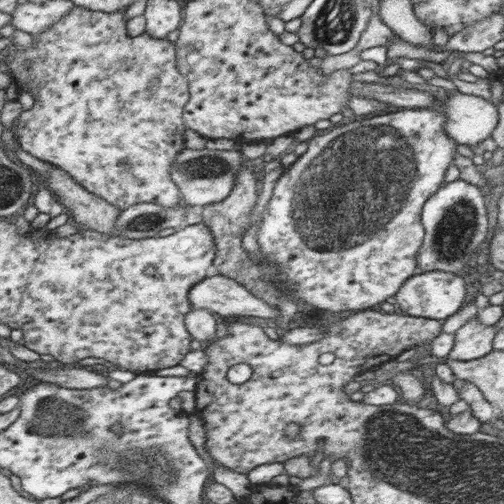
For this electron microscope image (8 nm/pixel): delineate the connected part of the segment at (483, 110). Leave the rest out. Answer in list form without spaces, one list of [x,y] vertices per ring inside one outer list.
[[[452,92],[443,107],[444,134],[457,144],[475,148],[492,135],[499,122],[495,104],[480,96]]]

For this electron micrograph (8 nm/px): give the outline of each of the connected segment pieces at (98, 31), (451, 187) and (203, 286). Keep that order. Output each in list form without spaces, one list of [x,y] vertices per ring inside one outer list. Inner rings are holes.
[[[75,6],[66,16],[51,26],[50,32],[58,32],[58,36],[56,36],[58,46],[54,48],[54,52],[48,58],[44,58],[44,56],[40,58],[40,76],[42,78],[38,78],[38,90],[36,88],[32,90],[34,106],[20,114],[14,127],[15,137],[24,152],[30,153],[54,167],[64,169],[72,180],[78,182],[84,189],[104,198],[104,201],[116,205],[116,208],[121,211],[140,203],[154,203],[162,205],[164,208],[178,207],[181,193],[179,186],[174,184],[174,180],[170,180],[170,173],[176,156],[179,156],[178,152],[184,148],[184,130],[186,130],[184,124],[186,122],[182,122],[182,114],[186,110],[186,104],[191,100],[190,82],[178,70],[178,50],[175,48],[175,44],[163,38],[152,37],[146,32],[135,37],[128,35],[127,19],[124,19],[125,11],[126,8],[118,12],[96,12],[85,7]]]
[[[464,180],[445,183],[421,210],[425,230],[422,246],[416,253],[417,267],[422,272],[442,271],[461,274],[474,269],[480,244],[488,234],[487,197],[483,190]]]
[[[215,272],[211,277],[196,283],[190,292],[192,309],[208,309],[220,316],[256,316],[277,318],[277,306],[252,294],[232,277]]]

